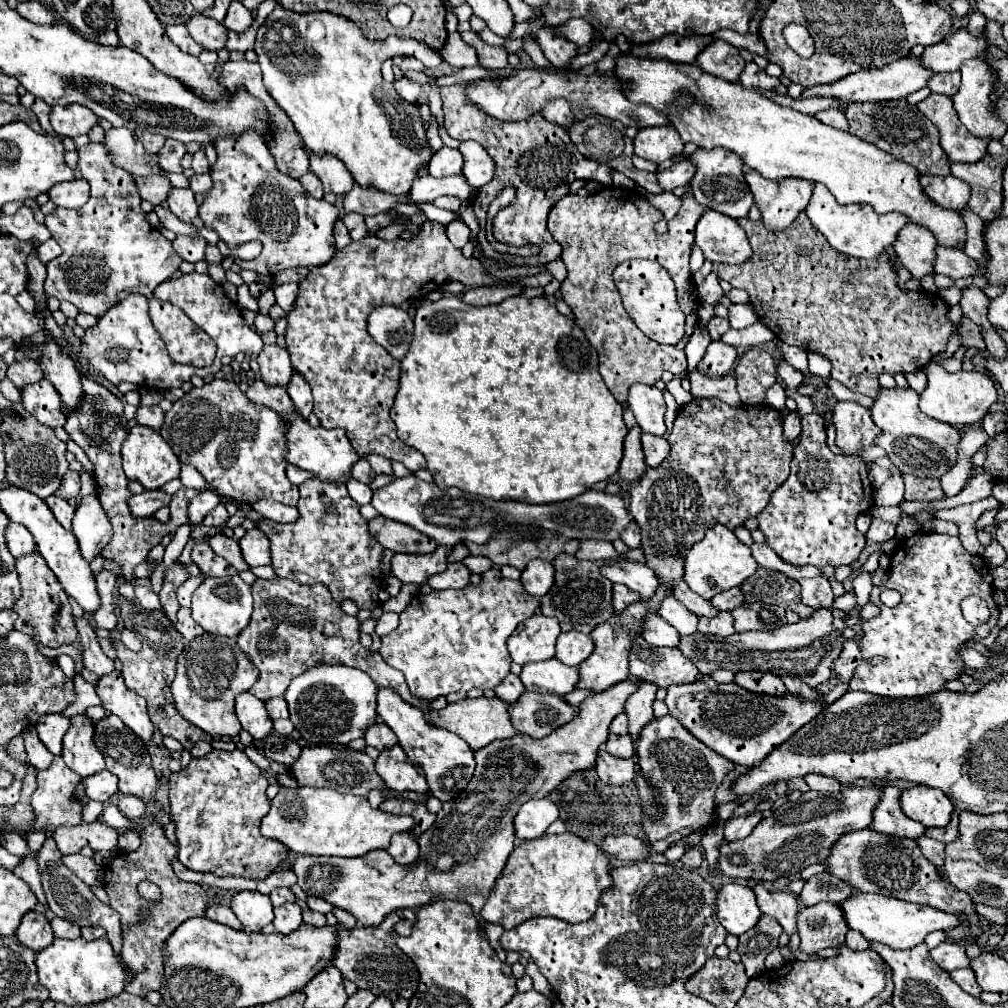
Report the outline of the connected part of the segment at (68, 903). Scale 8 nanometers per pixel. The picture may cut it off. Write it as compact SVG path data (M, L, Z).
M58 867L56 871L44 871L42 873L42 887L44 887L44 893L46 893L46 899L48 899L48 907L54 911L56 917L62 917L62 919L68 919L68 921L74 921L78 923L80 927L84 925L100 925L108 931L108 941L112 943L114 947L114 953L120 955L120 949L122 949L122 931L120 931L120 915L106 903L102 903L92 891L90 887L80 881L76 875L72 875L66 867Z

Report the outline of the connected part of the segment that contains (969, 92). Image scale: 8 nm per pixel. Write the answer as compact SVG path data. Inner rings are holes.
M970 59L960 67L962 87L952 97L960 121L968 131L980 139L1002 139L1004 123L1000 123L992 113L990 91L994 89L992 73L988 71L984 59Z

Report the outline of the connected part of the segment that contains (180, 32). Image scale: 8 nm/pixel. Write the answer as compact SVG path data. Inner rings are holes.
M168 25L168 27L166 27L166 33L168 33L170 41L172 41L174 45L178 45L184 53L194 55L194 57L198 57L198 55L202 53L202 47L190 37L186 25Z

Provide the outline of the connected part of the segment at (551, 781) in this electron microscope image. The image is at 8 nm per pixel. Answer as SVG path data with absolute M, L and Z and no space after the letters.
M628 679L608 689L608 693L588 697L580 705L580 715L574 721L544 739L516 735L478 749L474 753L476 771L472 781L460 797L444 803L438 813L442 823L434 823L432 829L418 837L420 857L413 864L400 865L392 861L392 855L384 849L376 849L364 857L304 855L294 861L298 885L310 897L322 897L334 907L352 913L364 927L376 927L388 913L406 907L422 907L432 903L432 899L468 901L478 915L514 849L514 817L520 805L528 799L550 795L570 775L596 765L594 751L598 751L598 745L606 743L612 719L624 711L624 703L628 695L636 691L636 685L638 681Z

